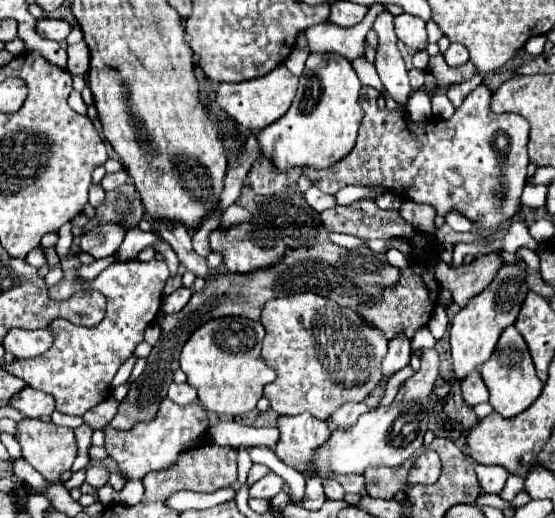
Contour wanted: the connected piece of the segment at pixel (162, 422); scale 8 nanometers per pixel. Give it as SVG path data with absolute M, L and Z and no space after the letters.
M164 397L154 419L136 423L128 431L118 431L110 425L104 427L106 433L104 447L108 455L116 461L118 469L128 479L142 479L146 473L170 469L170 465L174 465L182 453L200 447L204 443L206 431L208 431L208 415L206 409L202 409L202 405L192 403L182 407L182 405L174 405L174 401Z

